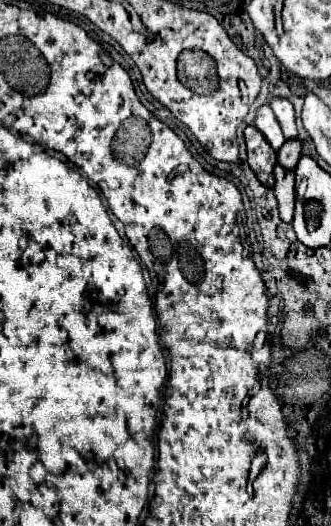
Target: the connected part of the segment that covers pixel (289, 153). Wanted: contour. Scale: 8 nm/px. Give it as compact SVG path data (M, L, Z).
M286 141L280 149L278 149L278 163L286 169L294 169L298 159L300 159L300 153L302 153L302 145L300 141Z

